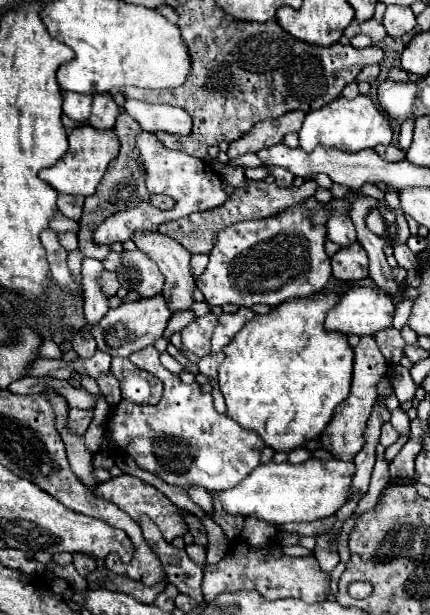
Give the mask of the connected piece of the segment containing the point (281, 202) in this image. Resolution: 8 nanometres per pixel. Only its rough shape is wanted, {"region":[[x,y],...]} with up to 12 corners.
{"region":[[224,166],[236,186],[220,208],[160,224],[192,254],[210,254],[218,232],[244,220],[304,206],[316,182],[282,188],[250,182]]}

